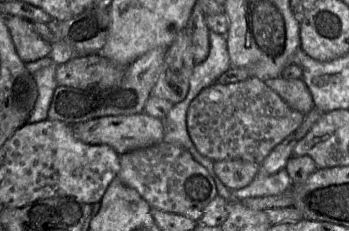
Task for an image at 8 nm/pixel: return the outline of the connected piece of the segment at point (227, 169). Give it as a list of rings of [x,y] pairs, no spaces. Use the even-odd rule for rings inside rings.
[[[229,159],[215,161],[214,169],[226,187],[237,190],[248,186],[253,181],[260,169],[260,164],[242,159]]]

